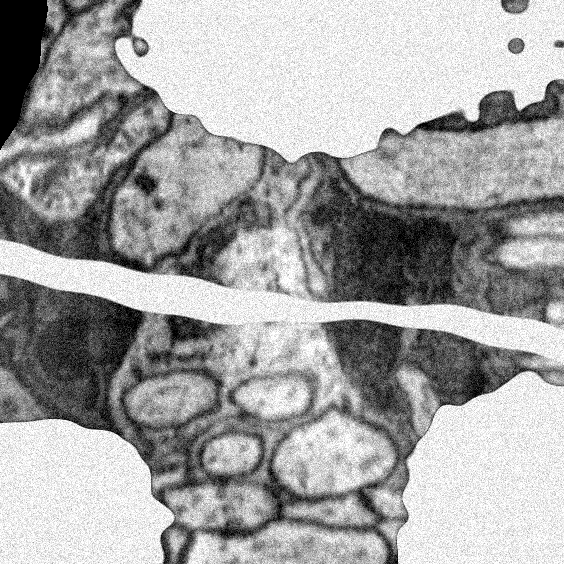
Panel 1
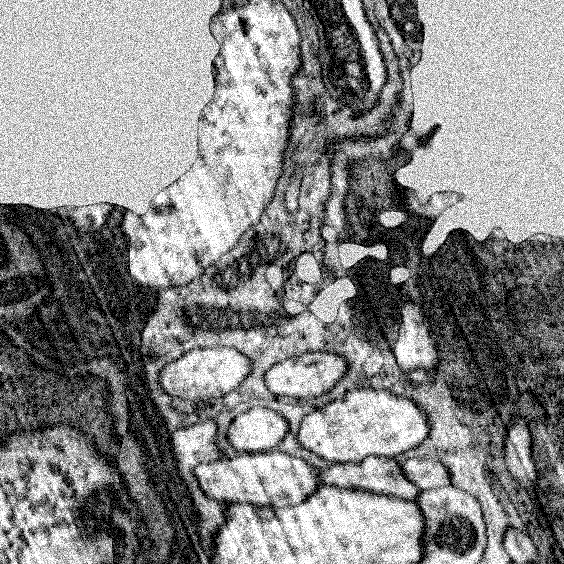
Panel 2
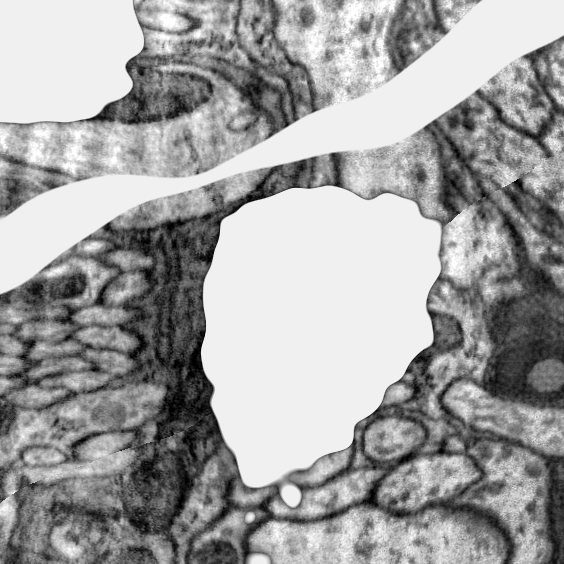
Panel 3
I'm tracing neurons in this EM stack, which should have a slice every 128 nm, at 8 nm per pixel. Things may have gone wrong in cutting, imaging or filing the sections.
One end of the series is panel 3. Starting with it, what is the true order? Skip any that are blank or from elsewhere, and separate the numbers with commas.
3, 1, 2

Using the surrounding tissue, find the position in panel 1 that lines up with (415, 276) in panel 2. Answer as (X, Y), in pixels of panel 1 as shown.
(415, 261)

